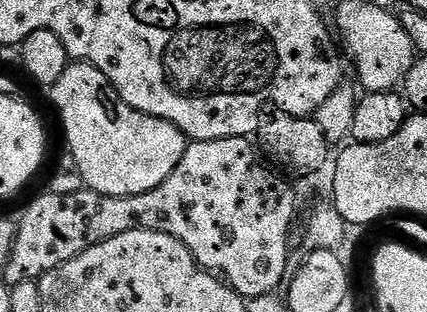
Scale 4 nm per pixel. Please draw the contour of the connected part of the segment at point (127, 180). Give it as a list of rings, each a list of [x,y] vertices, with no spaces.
[[[71,63],[59,83],[52,85],[51,93],[65,128],[65,145],[75,155],[76,176],[81,176],[88,192],[112,197],[143,195],[159,187],[183,159],[185,134],[163,119],[131,108],[94,65]]]

